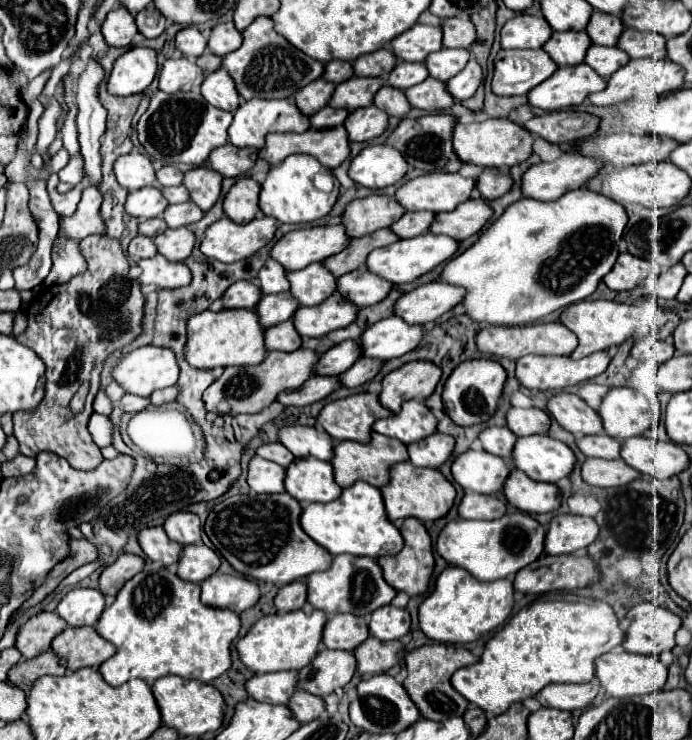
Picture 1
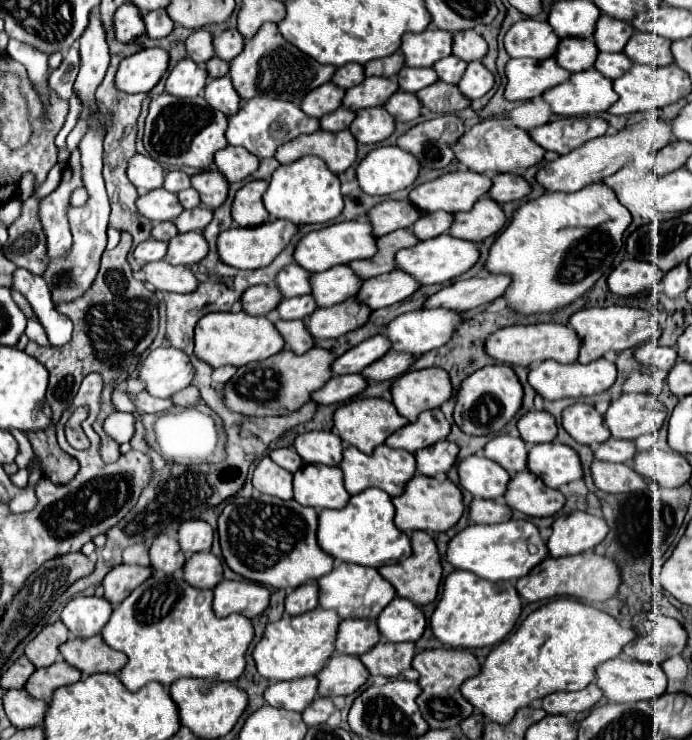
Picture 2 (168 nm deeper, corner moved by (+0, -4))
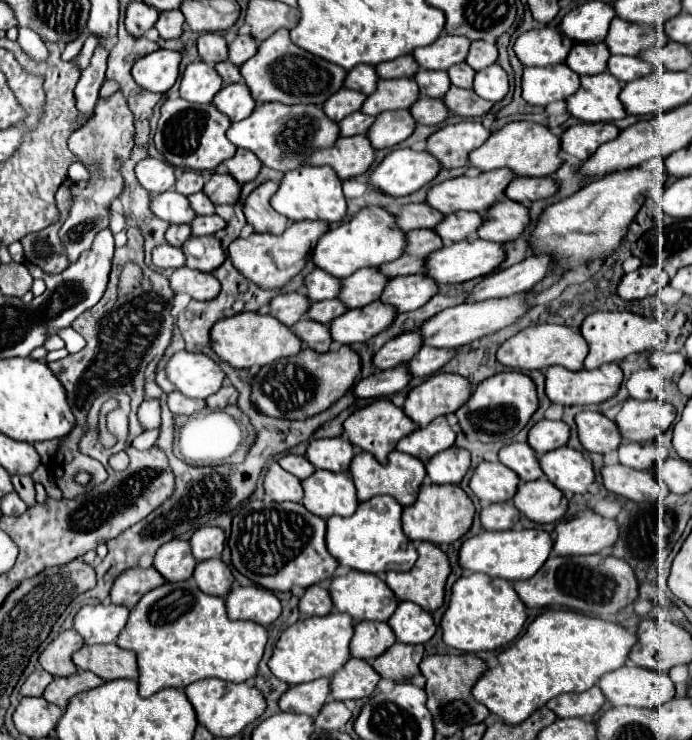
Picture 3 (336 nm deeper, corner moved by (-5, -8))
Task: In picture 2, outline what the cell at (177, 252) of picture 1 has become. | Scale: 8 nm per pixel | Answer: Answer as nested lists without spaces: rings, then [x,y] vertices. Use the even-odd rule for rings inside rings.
[[[187,232],[177,234],[173,240],[169,240],[169,250],[165,260],[171,264],[199,264],[209,252],[209,244],[199,232]]]

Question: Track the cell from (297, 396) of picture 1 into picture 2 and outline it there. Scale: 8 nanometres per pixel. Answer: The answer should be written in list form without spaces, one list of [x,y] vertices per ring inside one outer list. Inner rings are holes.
[[[345,374],[345,376],[333,376],[321,390],[313,392],[313,400],[317,404],[337,404],[347,402],[361,394],[367,388],[367,380],[363,374]]]

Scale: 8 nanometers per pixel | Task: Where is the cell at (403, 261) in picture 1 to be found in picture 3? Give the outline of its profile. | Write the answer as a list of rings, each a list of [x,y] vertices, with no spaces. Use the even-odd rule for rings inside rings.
[[[468,238],[462,242],[452,242],[448,246],[442,246],[440,250],[432,252],[424,260],[424,272],[438,284],[456,284],[456,282],[466,282],[472,278],[482,278],[504,260],[504,248],[496,242],[480,240],[480,238]]]

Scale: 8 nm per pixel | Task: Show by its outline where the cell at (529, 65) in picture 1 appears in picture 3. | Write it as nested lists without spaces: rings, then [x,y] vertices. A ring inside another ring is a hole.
[[[566,64],[544,68],[524,68],[522,98],[532,106],[548,106],[556,100],[566,100],[580,88],[580,76]]]

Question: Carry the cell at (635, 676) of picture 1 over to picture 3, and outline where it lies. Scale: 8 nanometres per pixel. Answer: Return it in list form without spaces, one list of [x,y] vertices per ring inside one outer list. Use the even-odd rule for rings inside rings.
[[[628,664],[604,674],[598,686],[612,706],[656,708],[674,698],[674,684],[668,674]]]

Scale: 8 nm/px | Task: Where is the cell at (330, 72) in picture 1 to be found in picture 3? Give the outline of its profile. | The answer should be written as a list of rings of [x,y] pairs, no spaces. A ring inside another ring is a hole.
[[[360,64],[356,68],[352,68],[344,80],[344,86],[350,90],[358,90],[362,94],[370,94],[374,92],[374,86],[378,82],[376,70],[368,64]]]

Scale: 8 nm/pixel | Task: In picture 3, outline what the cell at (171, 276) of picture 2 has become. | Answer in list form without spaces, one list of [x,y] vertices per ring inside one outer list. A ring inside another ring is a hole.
[[[188,266],[174,270],[168,280],[174,292],[188,292],[194,300],[212,300],[214,294],[220,292],[220,284],[212,274],[204,274]]]

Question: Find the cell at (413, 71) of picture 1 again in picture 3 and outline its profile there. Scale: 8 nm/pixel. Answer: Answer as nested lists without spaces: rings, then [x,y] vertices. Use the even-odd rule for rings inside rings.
[[[420,68],[414,80],[420,88],[420,96],[428,96],[428,98],[444,98],[446,90],[450,88],[450,80],[446,72],[434,72],[434,70]]]

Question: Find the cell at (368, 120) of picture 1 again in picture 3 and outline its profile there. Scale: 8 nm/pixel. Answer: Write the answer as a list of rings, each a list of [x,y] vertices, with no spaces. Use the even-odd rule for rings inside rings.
[[[382,112],[368,128],[366,136],[374,148],[392,148],[414,132],[414,118],[410,112]]]

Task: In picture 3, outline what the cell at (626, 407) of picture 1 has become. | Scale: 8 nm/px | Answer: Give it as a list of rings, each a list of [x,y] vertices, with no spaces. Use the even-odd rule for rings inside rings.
[[[628,398],[616,416],[624,442],[656,440],[670,428],[676,418],[672,404],[662,400],[634,400]]]

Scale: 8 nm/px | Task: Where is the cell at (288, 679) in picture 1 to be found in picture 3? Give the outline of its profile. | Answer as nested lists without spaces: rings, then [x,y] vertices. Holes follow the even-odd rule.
[[[318,678],[314,682],[290,686],[280,696],[280,710],[292,712],[292,714],[306,714],[310,718],[316,718],[320,708],[324,706],[326,698],[330,694],[330,680]]]

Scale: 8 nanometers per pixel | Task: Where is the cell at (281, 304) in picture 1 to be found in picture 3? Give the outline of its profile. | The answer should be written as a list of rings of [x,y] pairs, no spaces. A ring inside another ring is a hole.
[[[336,298],[334,300],[322,300],[322,302],[312,302],[308,312],[304,314],[306,318],[310,320],[316,320],[320,324],[330,324],[336,316],[344,314],[346,308],[342,306],[342,302],[338,302]]]

